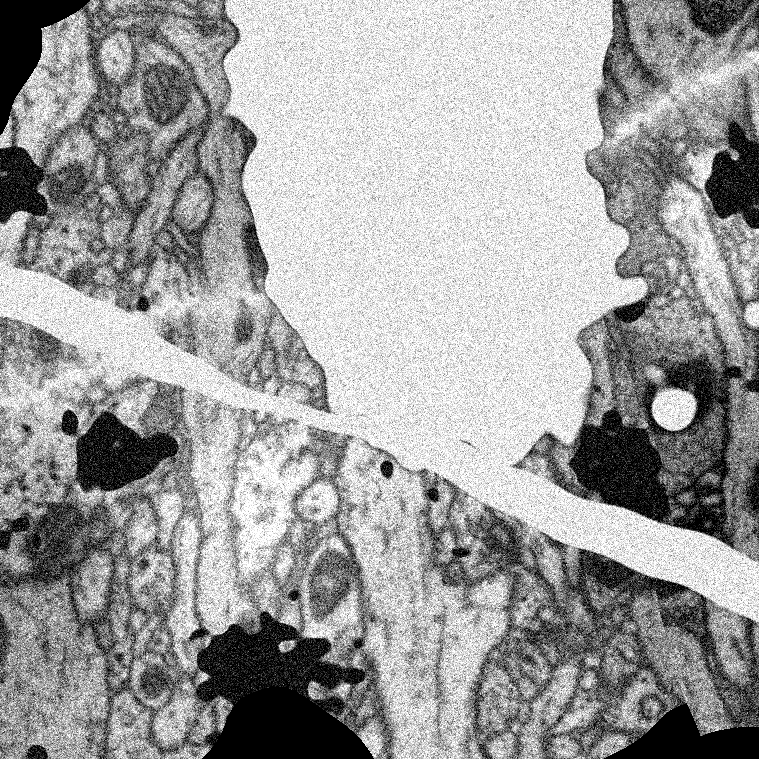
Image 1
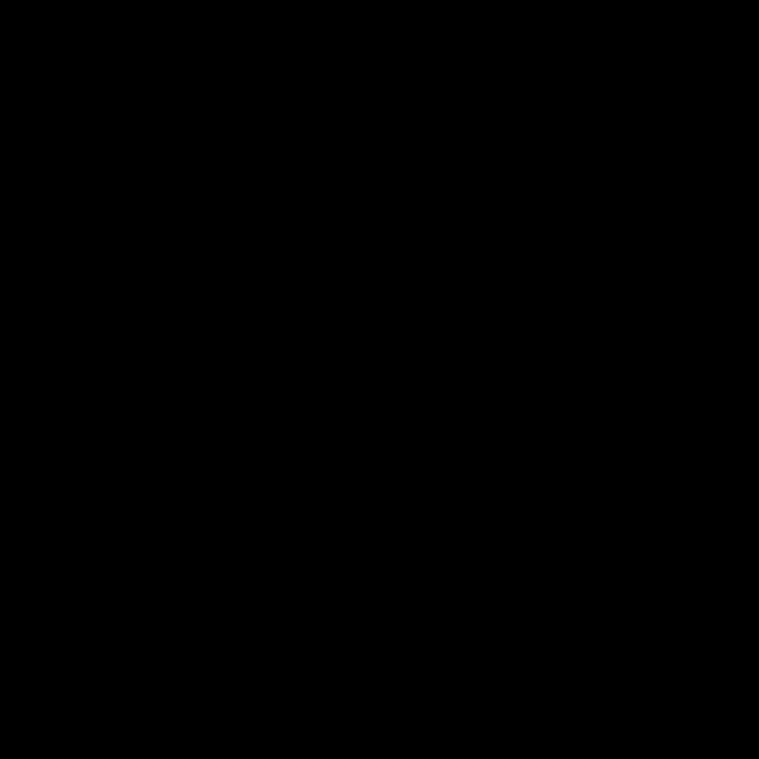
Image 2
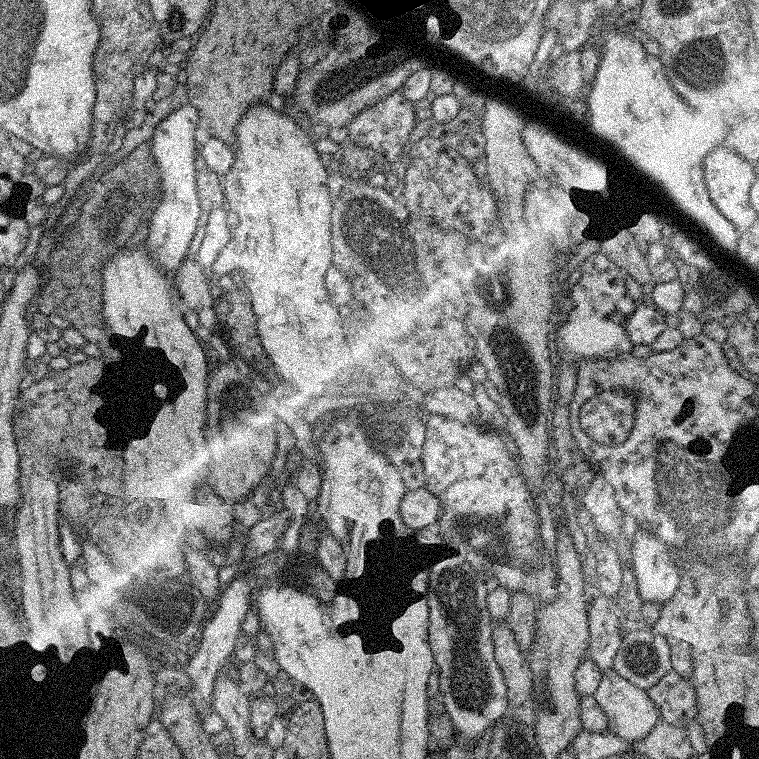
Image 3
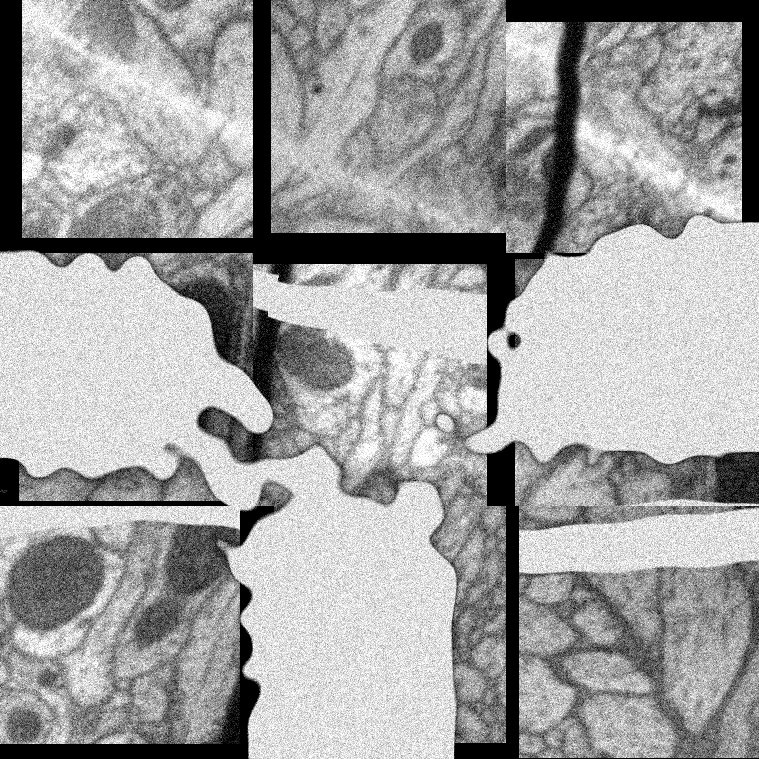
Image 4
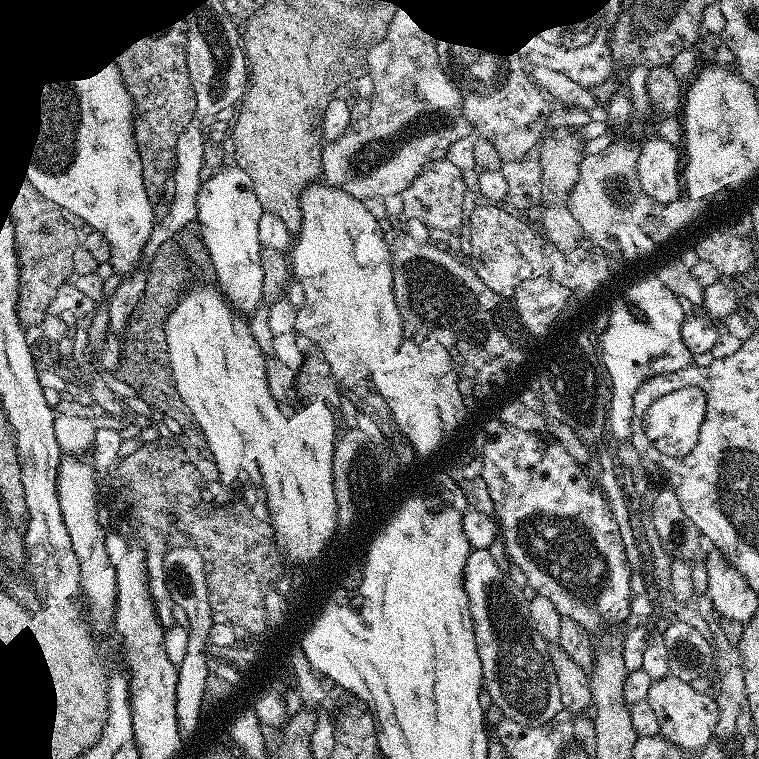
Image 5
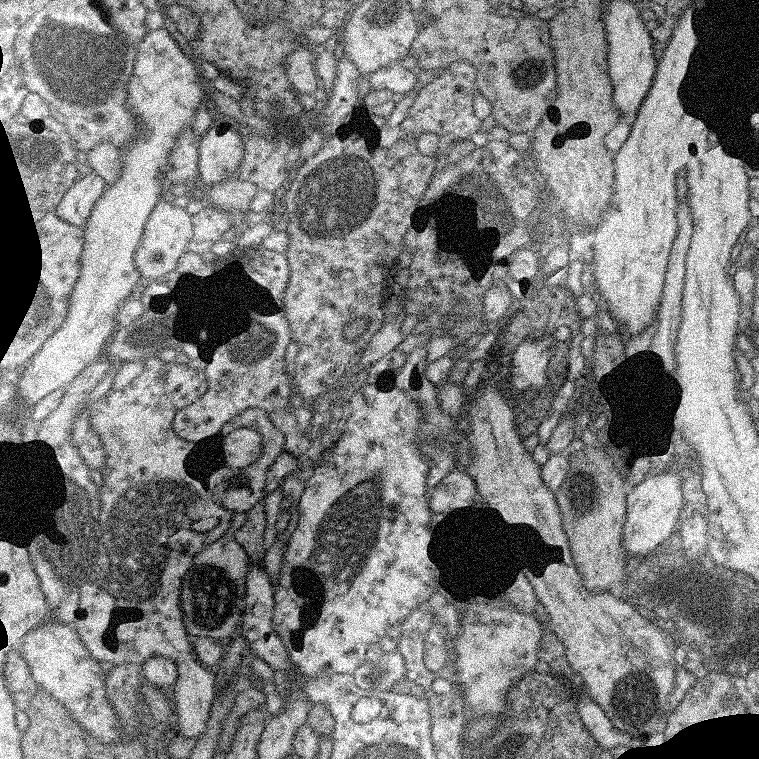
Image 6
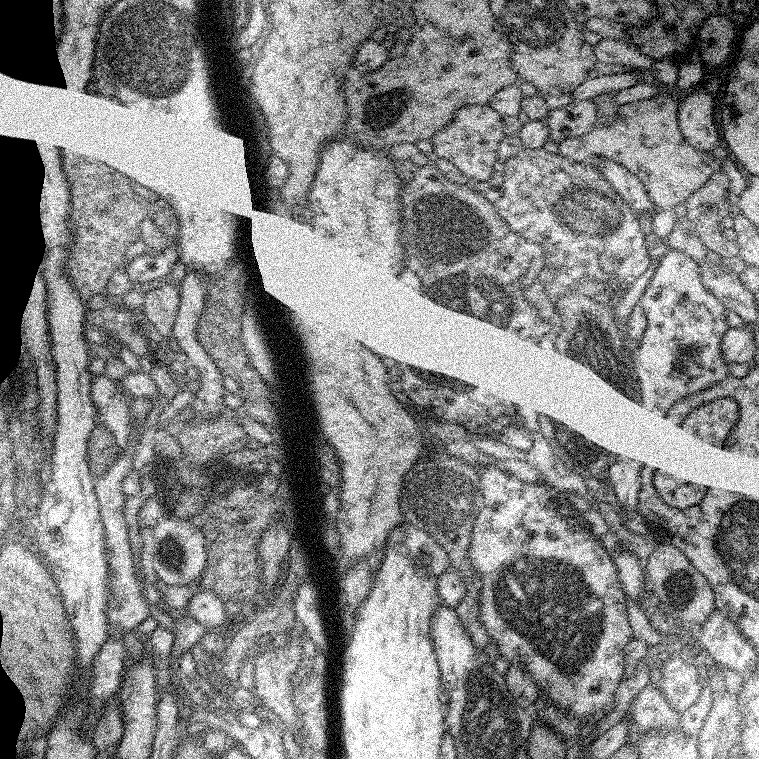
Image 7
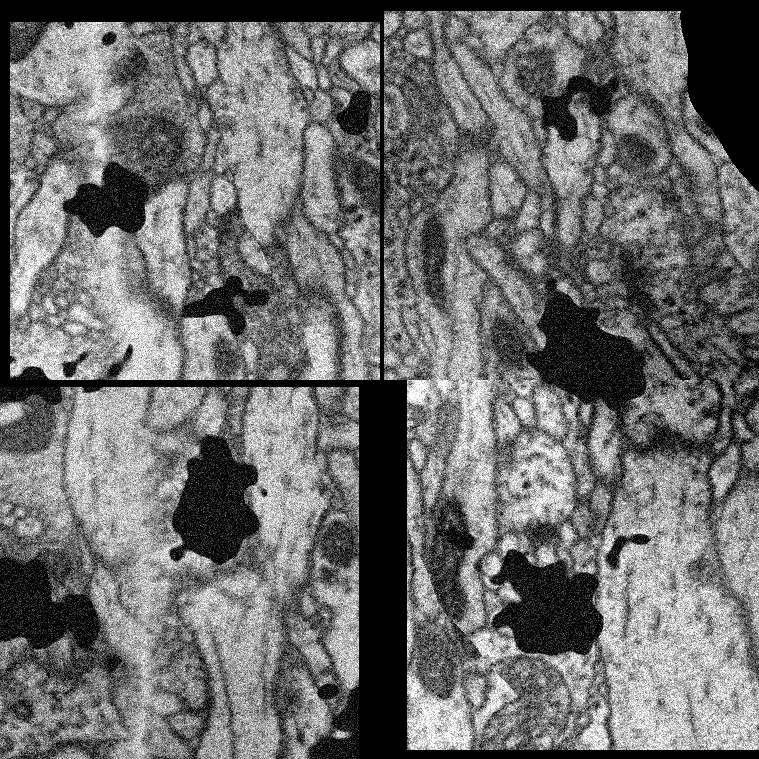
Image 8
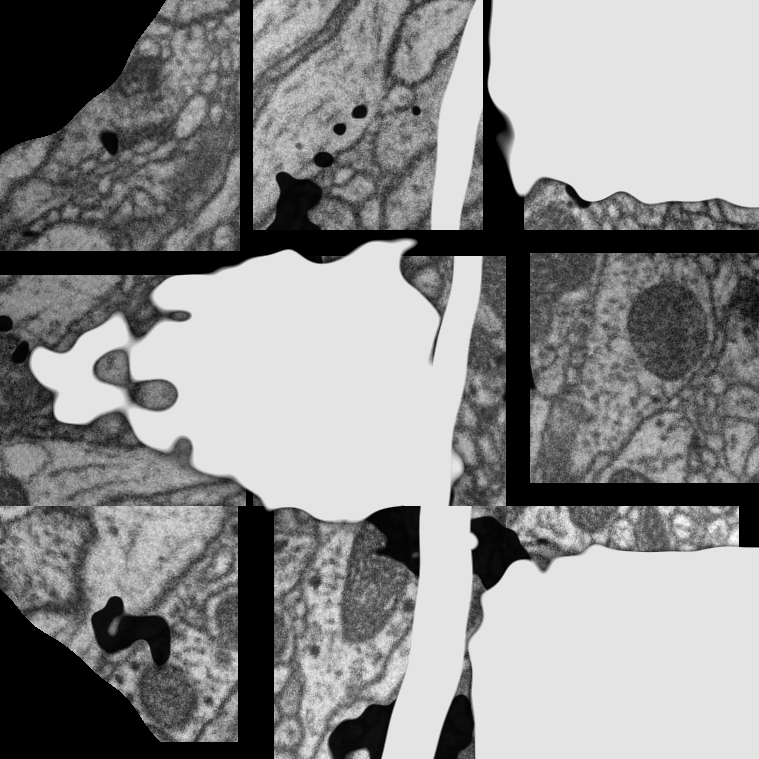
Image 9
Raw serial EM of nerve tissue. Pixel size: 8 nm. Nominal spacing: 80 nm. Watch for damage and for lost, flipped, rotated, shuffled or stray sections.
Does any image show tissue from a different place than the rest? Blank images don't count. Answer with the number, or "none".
4

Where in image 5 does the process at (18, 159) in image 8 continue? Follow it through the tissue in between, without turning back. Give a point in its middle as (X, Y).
(44, 241)

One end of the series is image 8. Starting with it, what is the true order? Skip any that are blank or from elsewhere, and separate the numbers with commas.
8, 1, 3, 5, 7, 9, 6

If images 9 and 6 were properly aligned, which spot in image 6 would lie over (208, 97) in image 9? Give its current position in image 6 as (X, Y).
(743, 279)

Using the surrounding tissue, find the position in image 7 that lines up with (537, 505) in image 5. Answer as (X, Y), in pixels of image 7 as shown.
(525, 559)

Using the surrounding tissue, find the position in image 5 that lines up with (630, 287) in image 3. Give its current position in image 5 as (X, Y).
(672, 294)

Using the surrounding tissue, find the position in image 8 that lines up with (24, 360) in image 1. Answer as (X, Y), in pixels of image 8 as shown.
(662, 280)

